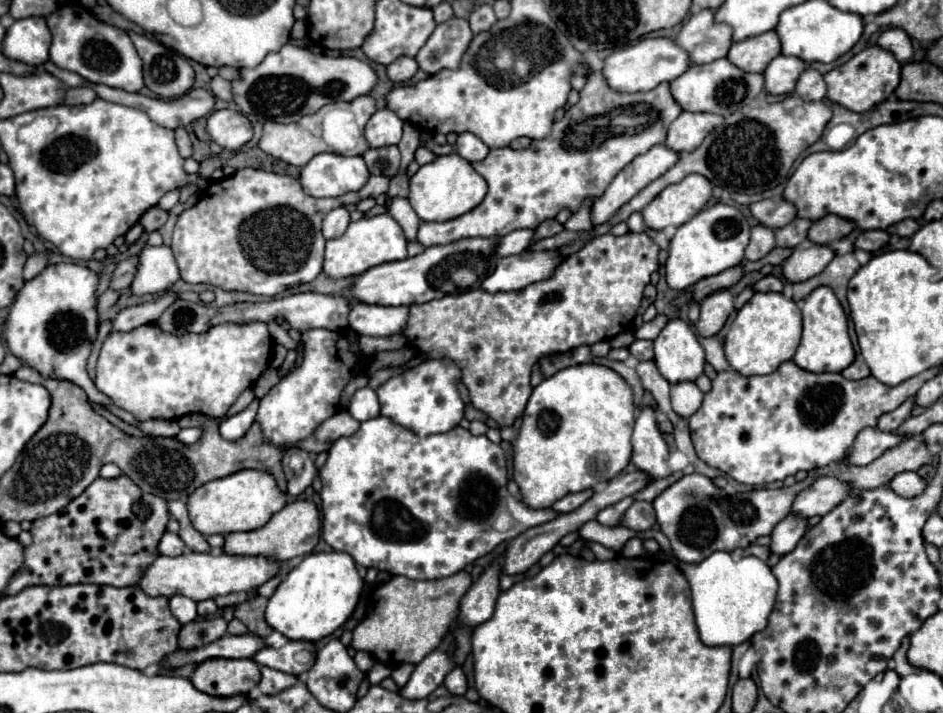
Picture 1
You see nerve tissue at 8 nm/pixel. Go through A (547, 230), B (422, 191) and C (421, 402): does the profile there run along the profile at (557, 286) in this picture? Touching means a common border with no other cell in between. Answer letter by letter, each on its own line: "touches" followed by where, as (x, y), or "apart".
A: apart
B: apart
C: touches (452, 361)

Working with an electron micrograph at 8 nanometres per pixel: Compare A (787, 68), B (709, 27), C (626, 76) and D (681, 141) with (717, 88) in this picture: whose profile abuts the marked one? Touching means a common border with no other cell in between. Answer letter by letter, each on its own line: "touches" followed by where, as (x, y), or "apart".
A: touches (764, 81)
B: touches (710, 62)
C: touches (681, 73)
D: touches (703, 112)

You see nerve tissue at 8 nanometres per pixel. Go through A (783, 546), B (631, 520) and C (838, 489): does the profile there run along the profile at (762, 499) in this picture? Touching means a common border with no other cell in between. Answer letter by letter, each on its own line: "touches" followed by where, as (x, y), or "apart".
A: touches (777, 523)
B: touches (654, 512)
C: touches (798, 492)

